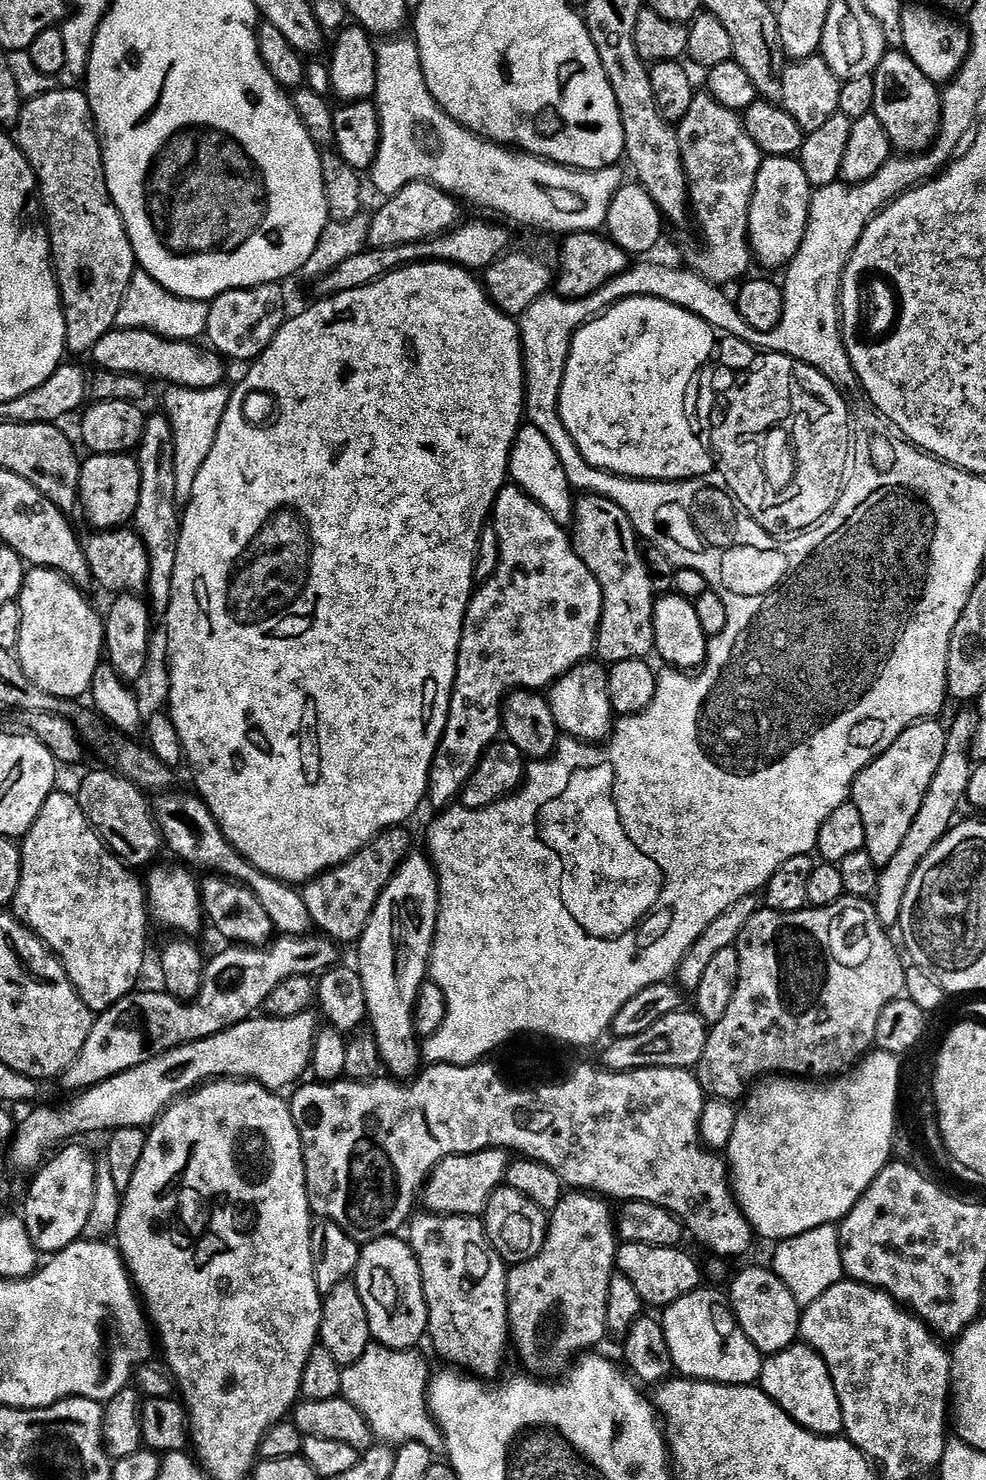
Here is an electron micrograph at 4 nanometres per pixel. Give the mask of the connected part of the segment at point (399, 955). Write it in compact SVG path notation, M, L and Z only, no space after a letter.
M409 855L396 871L394 878L380 896L378 906L374 908L374 914L358 941L358 971L364 983L370 1030L376 1035L383 1067L387 1070L389 1068L392 1071L389 1073L396 1078L415 1077L422 1068L422 1044L416 1030L416 1003L422 986L430 976L432 947L440 913L440 879L436 876L436 866L427 855L416 855Z

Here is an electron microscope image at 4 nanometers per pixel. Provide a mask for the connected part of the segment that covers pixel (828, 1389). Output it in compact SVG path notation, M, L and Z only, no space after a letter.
M797 1342L785 1352L764 1360L758 1381L764 1393L794 1422L819 1436L840 1436L844 1431L842 1406L838 1402L838 1390L826 1370L826 1362L811 1346Z

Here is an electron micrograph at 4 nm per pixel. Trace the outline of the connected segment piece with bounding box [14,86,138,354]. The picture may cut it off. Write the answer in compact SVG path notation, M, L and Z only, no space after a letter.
M57 86L52 92L44 93L32 99L23 101L20 117L14 125L14 139L16 145L22 150L22 154L30 162L30 166L36 175L36 187L40 194L40 207L44 209L44 219L48 225L48 237L50 238L52 268L56 272L56 281L58 290L62 298L64 307L64 317L66 318L66 342L68 343L67 351L91 353L95 344L103 338L105 334L116 328L116 319L118 318L118 306L122 306L122 298L130 286L132 276L138 271L136 255L132 249L132 243L128 237L126 226L122 222L122 214L114 206L110 190L106 186L106 174L104 173L104 151L100 149L100 137L94 127L92 119L93 105L88 104L88 96L84 92L79 92L76 88L63 88Z

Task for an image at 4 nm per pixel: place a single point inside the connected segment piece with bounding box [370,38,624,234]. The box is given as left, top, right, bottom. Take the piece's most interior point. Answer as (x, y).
(419, 141)

